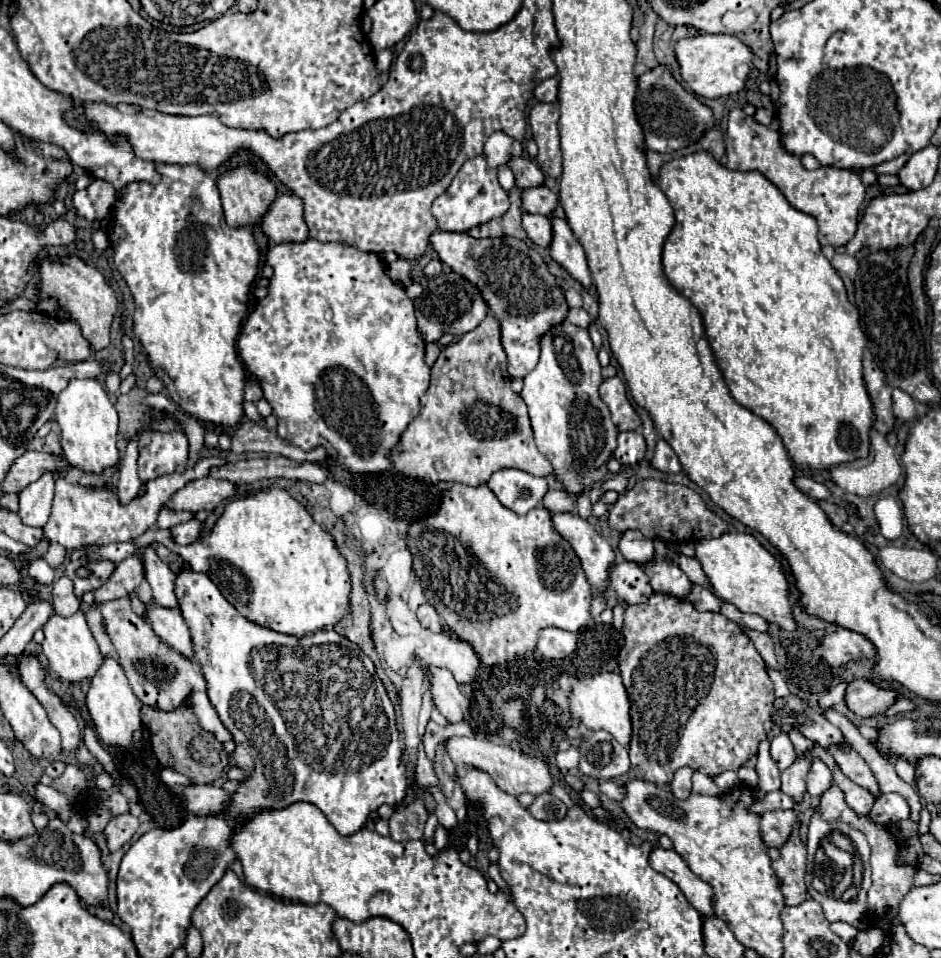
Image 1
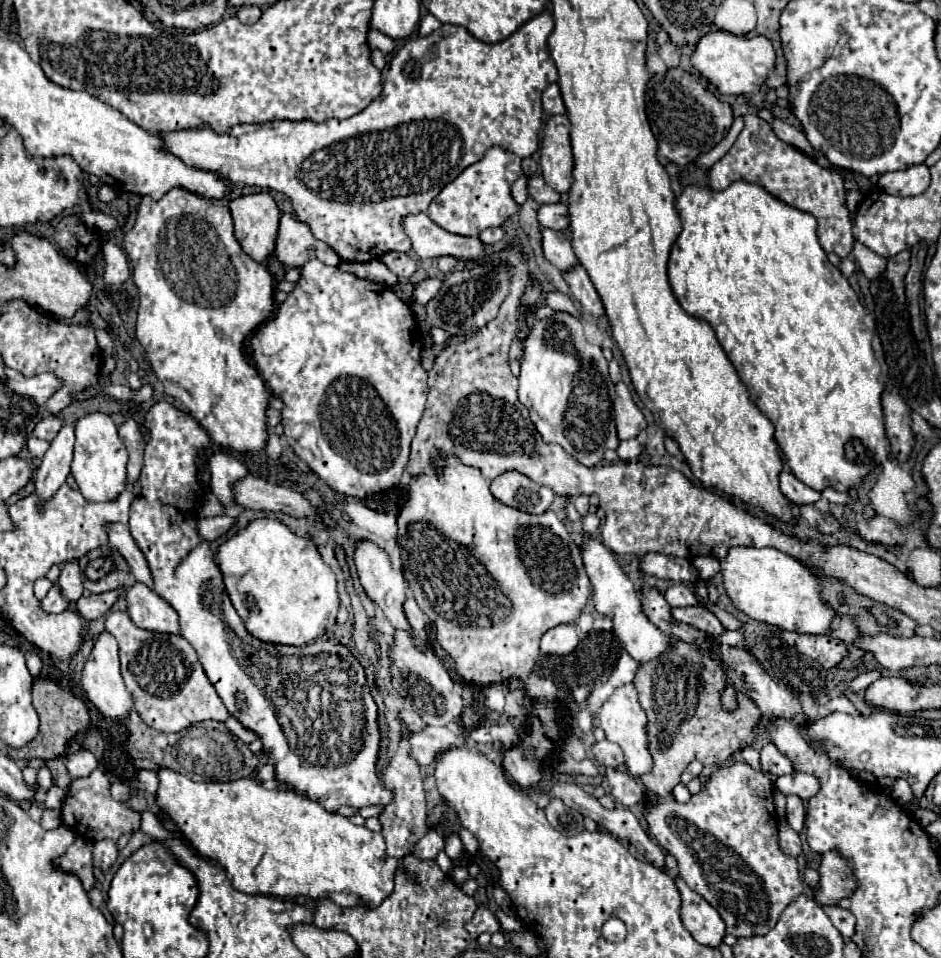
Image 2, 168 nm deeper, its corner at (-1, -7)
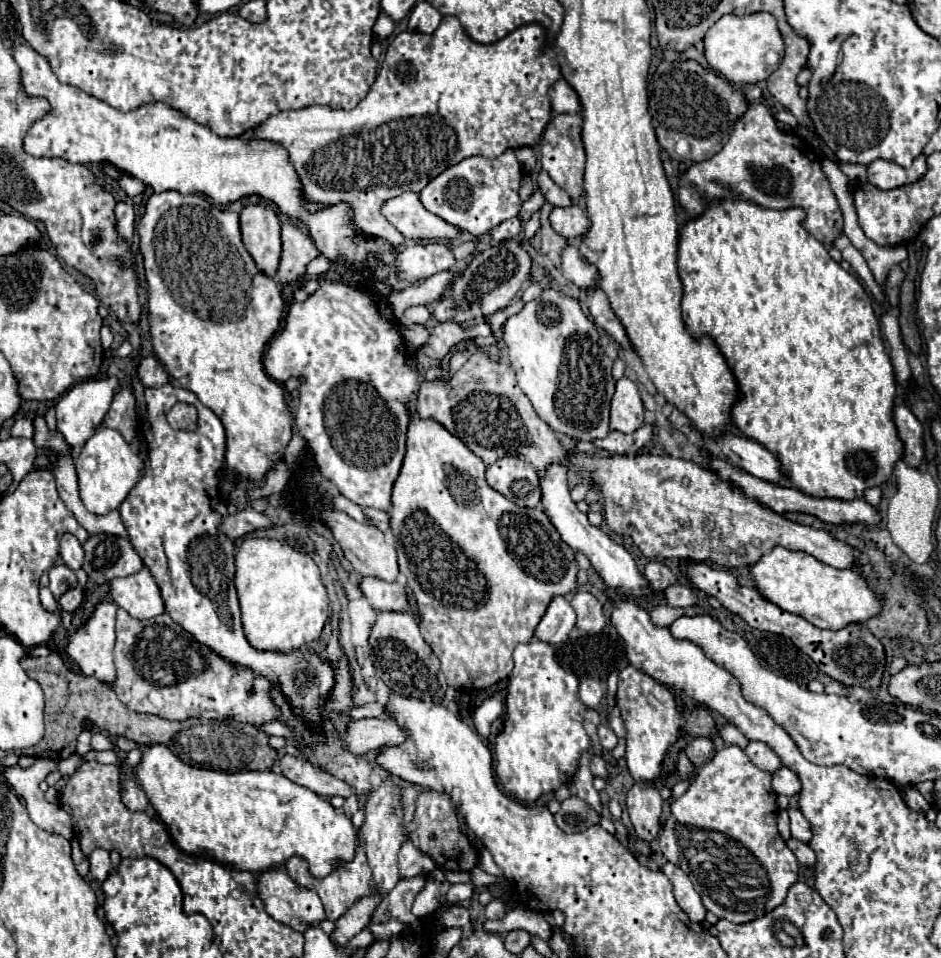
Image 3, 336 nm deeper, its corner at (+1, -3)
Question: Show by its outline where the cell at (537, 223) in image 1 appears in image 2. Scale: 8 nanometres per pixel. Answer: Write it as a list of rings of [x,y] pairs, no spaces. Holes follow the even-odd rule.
[[[543,229],[543,253],[547,261],[551,261],[561,271],[569,271],[579,261],[571,247],[571,241],[561,231],[553,229]]]

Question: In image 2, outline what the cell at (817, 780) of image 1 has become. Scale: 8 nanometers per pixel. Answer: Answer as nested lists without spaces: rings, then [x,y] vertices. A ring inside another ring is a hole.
[[[795,771],[777,777],[775,789],[781,791],[783,795],[799,795],[803,801],[809,801],[815,795],[815,791],[819,791],[819,781],[813,775]]]

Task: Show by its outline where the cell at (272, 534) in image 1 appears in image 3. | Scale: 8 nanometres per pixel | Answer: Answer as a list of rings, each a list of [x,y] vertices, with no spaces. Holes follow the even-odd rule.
[[[245,539],[235,553],[235,589],[239,595],[241,619],[249,643],[263,651],[295,651],[315,641],[329,619],[329,597],[319,567],[311,555],[297,551],[285,539]]]

